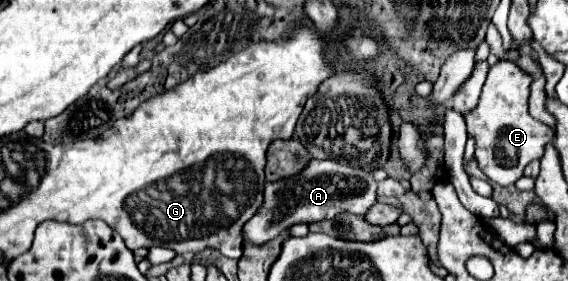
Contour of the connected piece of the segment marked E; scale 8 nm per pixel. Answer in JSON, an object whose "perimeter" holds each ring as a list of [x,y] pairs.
{"perimeter":[[[496,62],[486,78],[486,84],[482,88],[482,96],[478,106],[466,114],[466,126],[468,126],[468,134],[476,138],[476,160],[480,170],[486,174],[486,178],[492,184],[500,184],[500,186],[510,186],[514,184],[520,176],[522,170],[532,162],[532,160],[540,160],[544,156],[544,148],[552,142],[552,130],[550,126],[534,120],[528,114],[528,96],[530,96],[530,84],[534,82],[534,78],[526,72],[522,72],[514,62]]]}

